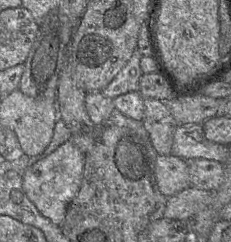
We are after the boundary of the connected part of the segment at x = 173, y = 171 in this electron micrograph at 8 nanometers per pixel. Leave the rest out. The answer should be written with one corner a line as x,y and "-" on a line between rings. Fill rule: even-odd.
158,155
155,161
155,178
167,198
191,186
188,161
170,155

